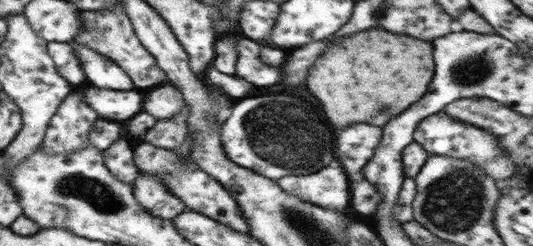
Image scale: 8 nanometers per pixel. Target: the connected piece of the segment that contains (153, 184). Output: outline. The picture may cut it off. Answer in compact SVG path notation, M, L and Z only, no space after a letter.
M139 174L132 186L138 203L156 217L171 220L187 209L186 204L156 177Z

